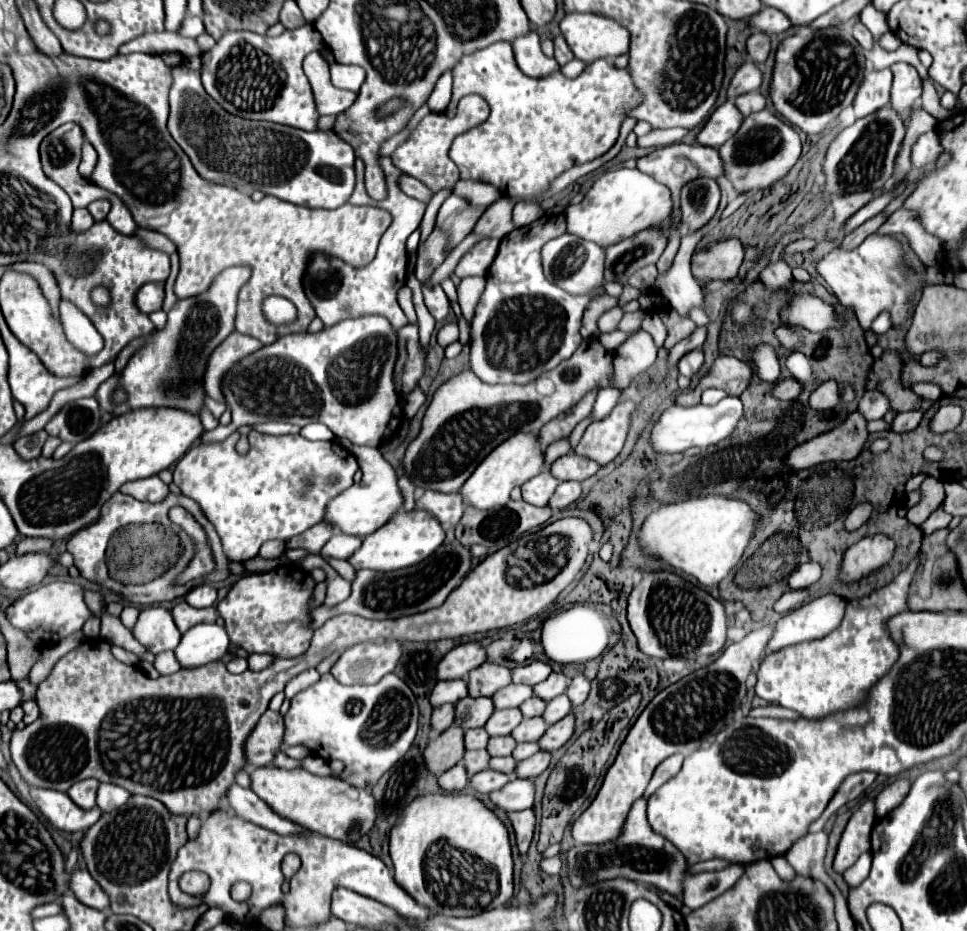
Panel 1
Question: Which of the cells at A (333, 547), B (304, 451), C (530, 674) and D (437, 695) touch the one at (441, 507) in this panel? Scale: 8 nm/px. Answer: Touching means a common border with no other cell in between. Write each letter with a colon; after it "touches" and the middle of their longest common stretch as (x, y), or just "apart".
A: apart
B: apart
C: apart
D: apart

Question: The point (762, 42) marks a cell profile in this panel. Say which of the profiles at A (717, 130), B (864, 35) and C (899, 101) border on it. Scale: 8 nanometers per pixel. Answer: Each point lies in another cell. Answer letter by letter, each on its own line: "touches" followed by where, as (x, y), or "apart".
A: apart
B: apart
C: apart

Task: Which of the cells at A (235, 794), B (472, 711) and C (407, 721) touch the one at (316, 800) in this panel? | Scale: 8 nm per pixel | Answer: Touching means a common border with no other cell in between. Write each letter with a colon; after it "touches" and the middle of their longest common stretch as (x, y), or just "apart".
A: touches (276, 812)
B: apart
C: touches (351, 783)

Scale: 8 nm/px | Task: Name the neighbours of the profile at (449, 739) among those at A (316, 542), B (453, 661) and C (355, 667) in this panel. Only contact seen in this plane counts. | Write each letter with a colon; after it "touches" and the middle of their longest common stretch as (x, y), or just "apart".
A: apart
B: apart
C: apart

